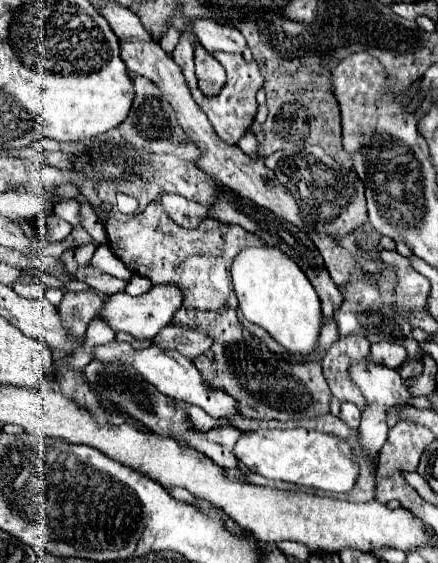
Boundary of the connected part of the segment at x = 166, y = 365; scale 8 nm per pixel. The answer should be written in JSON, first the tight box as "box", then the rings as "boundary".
{"box":[95,340,237,418],"boundary":[[[113,340],[109,344],[103,344],[103,346],[95,348],[95,360],[101,360],[101,362],[121,360],[123,364],[131,364],[147,382],[151,382],[165,396],[169,396],[173,400],[183,400],[187,404],[195,404],[195,406],[203,408],[213,418],[227,418],[231,414],[237,414],[237,402],[229,394],[225,394],[221,390],[209,390],[203,384],[201,374],[197,372],[197,368],[193,366],[193,362],[189,358],[181,356],[175,350],[163,350],[163,348],[155,346],[155,344],[149,346],[149,348],[145,348],[145,350],[135,350],[127,342]]]}

